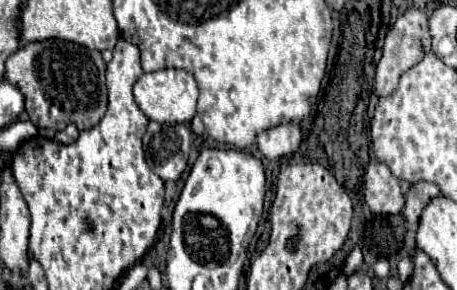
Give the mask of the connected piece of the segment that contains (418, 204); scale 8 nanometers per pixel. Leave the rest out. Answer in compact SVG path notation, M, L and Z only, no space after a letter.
M419 181L415 185L411 185L411 189L405 195L405 209L403 209L403 217L409 223L419 223L423 209L429 205L431 199L439 197L441 191L437 185L427 183L427 181Z

